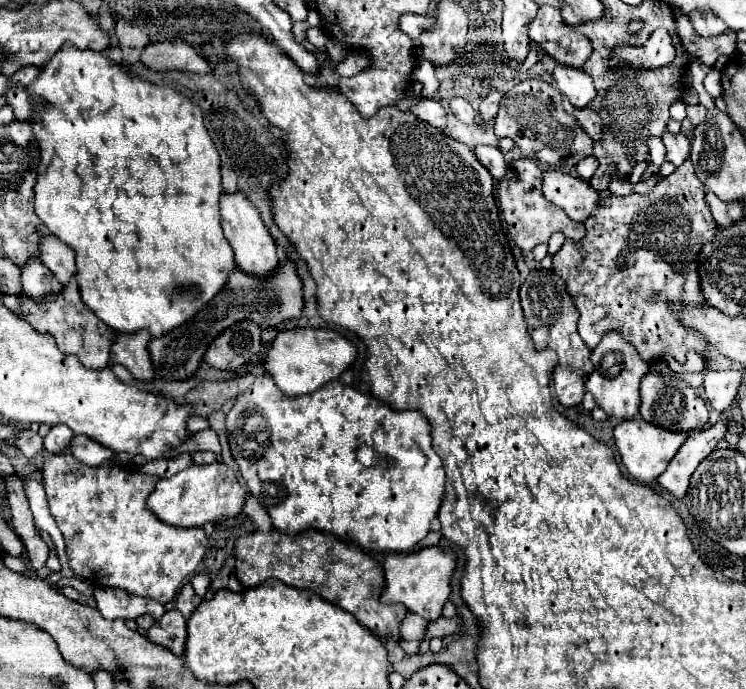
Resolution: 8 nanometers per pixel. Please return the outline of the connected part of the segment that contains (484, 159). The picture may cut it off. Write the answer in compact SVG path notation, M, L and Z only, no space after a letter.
M476 146L474 154L480 160L480 164L492 174L494 180L504 178L504 174L506 174L506 160L504 160L502 152L496 146Z

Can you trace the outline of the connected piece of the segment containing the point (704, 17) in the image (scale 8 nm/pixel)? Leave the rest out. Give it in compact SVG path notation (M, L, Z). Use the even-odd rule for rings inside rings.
M692 12L690 22L700 36L718 36L728 30L728 26L724 26L724 22L720 22L712 12Z

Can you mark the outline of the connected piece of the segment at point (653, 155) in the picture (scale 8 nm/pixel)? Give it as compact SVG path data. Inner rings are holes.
M648 136L646 146L648 146L648 152L650 152L650 160L656 166L660 166L664 162L664 144L662 144L662 140L658 136Z

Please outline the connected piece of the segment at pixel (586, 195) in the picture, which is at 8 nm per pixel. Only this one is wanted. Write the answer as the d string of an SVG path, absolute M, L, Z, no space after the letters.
M556 170L542 172L542 194L548 202L562 208L566 212L566 216L576 220L576 222L584 222L588 218L588 214L592 214L590 210L598 206L598 192L586 180L580 180L576 176L562 174L562 172L556 172Z

